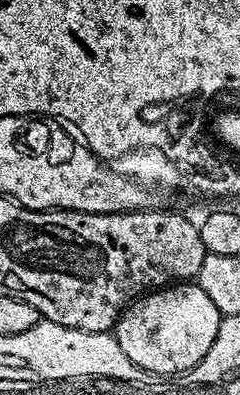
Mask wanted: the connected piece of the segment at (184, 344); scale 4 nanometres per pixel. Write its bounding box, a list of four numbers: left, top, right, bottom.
[115,284,223,374]

